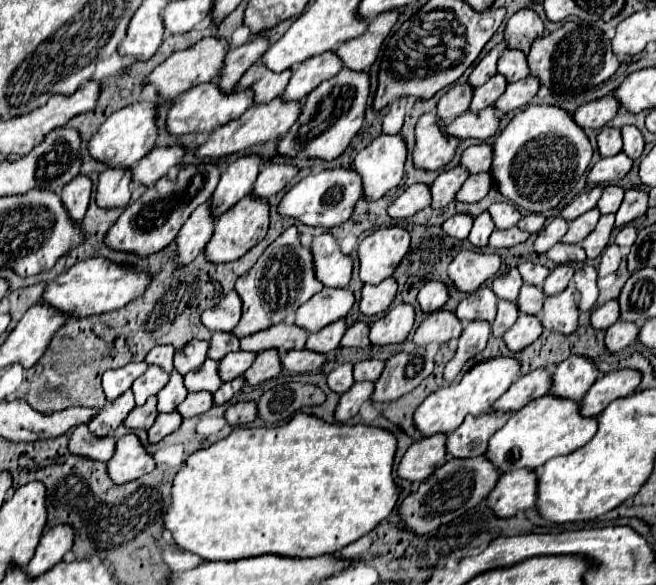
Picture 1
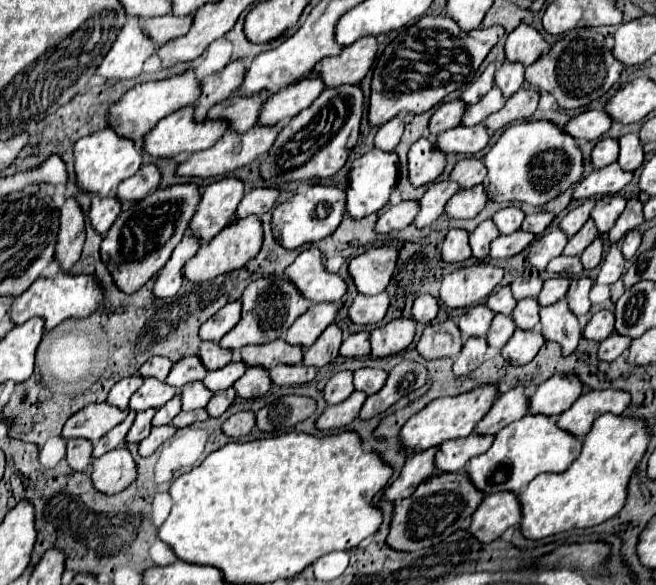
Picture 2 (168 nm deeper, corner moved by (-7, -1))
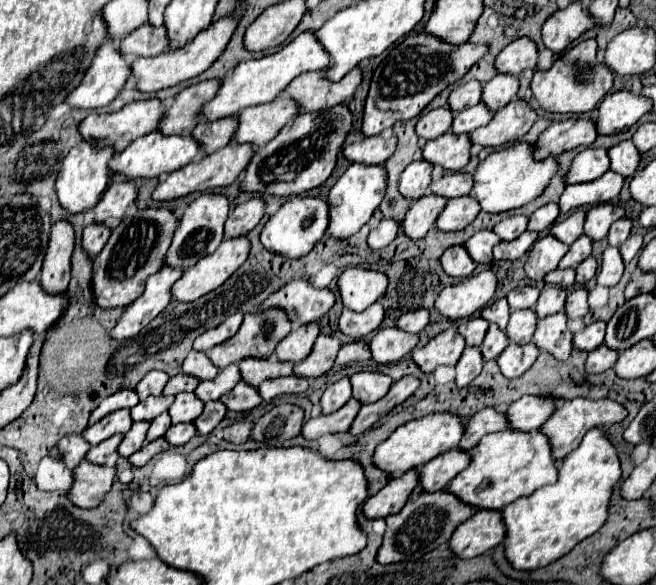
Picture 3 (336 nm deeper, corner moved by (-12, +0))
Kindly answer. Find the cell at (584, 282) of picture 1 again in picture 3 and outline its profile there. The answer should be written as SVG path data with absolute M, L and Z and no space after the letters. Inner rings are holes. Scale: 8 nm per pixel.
M576 287L568 293L566 297L566 315L568 319L576 319L576 317L584 317L588 313L588 291L584 287Z

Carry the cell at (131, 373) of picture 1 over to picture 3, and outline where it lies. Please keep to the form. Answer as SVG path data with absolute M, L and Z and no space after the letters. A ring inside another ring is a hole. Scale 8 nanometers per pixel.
M120 389L120 391L116 391L112 397L104 399L104 403L92 411L88 423L96 423L96 421L100 421L104 415L108 415L108 413L112 413L112 411L116 411L116 409L124 409L124 407L130 409L130 407L134 407L138 401L140 401L140 399L138 399L138 393L136 393L136 391L132 391L132 389Z

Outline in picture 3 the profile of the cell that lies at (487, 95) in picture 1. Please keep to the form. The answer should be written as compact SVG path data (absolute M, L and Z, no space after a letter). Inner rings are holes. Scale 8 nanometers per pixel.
M480 101L474 107L468 107L460 113L454 113L454 123L452 123L452 133L462 135L462 133L472 133L474 129L488 125L488 121L492 121L494 113L488 109L488 105L484 105L484 101Z

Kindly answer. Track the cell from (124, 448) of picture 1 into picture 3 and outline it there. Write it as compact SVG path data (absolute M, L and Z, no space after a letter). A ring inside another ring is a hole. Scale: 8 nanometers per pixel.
M82 461L74 469L74 485L68 497L78 507L96 507L104 501L104 495L112 489L114 477L116 467L92 465L90 461Z

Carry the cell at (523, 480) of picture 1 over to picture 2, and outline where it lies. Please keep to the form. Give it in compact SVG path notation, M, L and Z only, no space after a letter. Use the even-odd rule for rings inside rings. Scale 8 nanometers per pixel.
M491 494L491 498L483 498L479 508L471 516L469 534L483 544L499 538L507 528L519 524L521 510L517 494Z

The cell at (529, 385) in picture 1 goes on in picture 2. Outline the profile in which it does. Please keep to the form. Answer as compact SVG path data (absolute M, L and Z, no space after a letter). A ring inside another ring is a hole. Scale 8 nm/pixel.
M517 386L515 390L509 390L501 394L491 410L481 418L481 422L475 426L475 434L489 436L495 434L495 430L501 430L503 426L509 426L511 422L523 418L527 414L527 396L523 392L523 386Z

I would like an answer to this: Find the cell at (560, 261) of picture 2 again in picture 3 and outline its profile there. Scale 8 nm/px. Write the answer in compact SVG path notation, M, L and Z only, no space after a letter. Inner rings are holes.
M554 269L552 273L546 275L546 283L556 283L562 289L572 289L576 283L576 269Z

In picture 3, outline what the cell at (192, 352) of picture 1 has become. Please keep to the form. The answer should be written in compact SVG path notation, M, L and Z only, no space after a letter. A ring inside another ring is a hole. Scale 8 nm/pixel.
M178 373L176 377L172 377L166 387L164 387L164 395L176 395L180 391L194 391L196 385L200 381L196 381L196 377L184 377L184 373Z

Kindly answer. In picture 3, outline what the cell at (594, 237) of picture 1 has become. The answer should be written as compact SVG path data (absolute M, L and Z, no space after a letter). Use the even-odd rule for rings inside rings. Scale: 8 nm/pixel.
M588 257L588 259L584 259L578 267L576 267L576 283L578 285L582 285L582 283L588 283L594 275L596 275L596 269L598 269L598 261L596 261L596 257Z

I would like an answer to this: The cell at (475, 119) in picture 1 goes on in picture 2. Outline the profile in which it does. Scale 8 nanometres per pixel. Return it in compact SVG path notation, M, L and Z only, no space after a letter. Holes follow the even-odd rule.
M457 126L451 130L445 130L443 134L437 136L437 140L433 142L433 146L443 152L443 154L457 154L457 156L473 156L479 150L483 150L489 142L489 134L487 128L473 126L473 128L465 128L465 126Z

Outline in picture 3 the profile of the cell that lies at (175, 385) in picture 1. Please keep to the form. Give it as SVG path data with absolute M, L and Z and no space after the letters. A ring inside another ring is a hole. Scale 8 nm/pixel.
M168 411L166 413L162 413L160 417L156 417L154 421L152 421L152 425L150 425L150 429L148 429L148 441L154 441L154 439L158 439L158 437L162 437L166 431L168 431L168 427L172 425L172 421L170 421L170 417L168 417Z

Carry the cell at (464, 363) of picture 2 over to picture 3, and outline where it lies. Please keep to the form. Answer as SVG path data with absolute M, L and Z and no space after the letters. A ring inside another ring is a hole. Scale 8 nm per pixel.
M466 347L456 363L456 385L466 387L468 383L472 383L472 379L480 375L482 365L484 365L484 357L480 357L480 349Z

